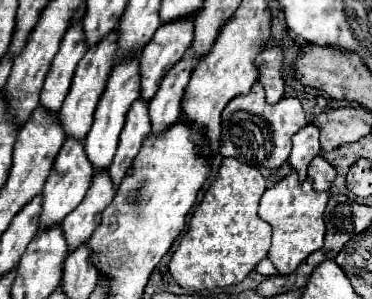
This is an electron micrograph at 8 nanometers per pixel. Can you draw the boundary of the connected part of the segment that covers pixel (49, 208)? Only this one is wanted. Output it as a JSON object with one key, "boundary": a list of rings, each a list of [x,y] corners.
{"boundary":[[[66,139],[64,147],[60,149],[60,155],[56,157],[56,163],[52,165],[52,171],[44,183],[44,189],[40,193],[42,195],[42,211],[40,211],[40,221],[38,221],[40,229],[50,229],[50,227],[60,225],[64,221],[64,217],[80,205],[80,201],[84,199],[84,195],[92,183],[92,175],[94,175],[94,169],[84,153],[82,141]]]}

